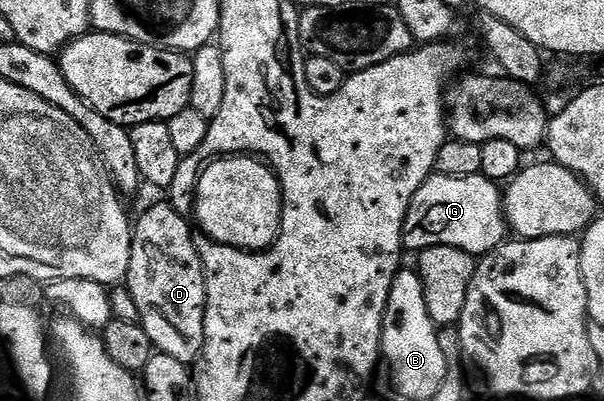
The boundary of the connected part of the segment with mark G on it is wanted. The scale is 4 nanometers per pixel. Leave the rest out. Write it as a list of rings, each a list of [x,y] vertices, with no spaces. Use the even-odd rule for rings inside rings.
[[[433,173],[414,193],[404,221],[405,252],[419,253],[427,247],[450,245],[483,257],[506,239],[502,191],[485,175],[446,177]]]

